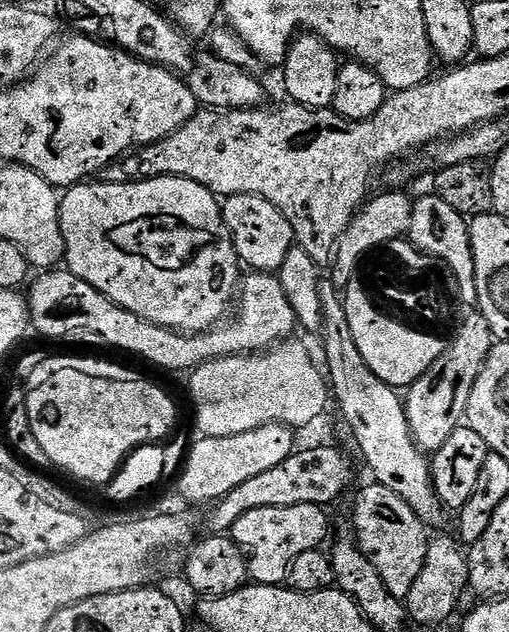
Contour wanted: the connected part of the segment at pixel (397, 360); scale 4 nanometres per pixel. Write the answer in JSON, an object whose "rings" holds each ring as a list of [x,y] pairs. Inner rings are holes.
{"rings":[[[346,288],[343,302],[349,314],[349,326],[353,330],[353,338],[357,341],[357,350],[369,362],[369,370],[381,378],[381,382],[391,385],[396,390],[406,390],[411,387],[437,358],[441,358],[445,344],[437,337],[427,332],[418,332],[415,328],[406,328],[398,324],[398,319],[392,318],[388,313],[378,312],[369,307],[369,301],[363,300],[363,292],[359,288]]]}

